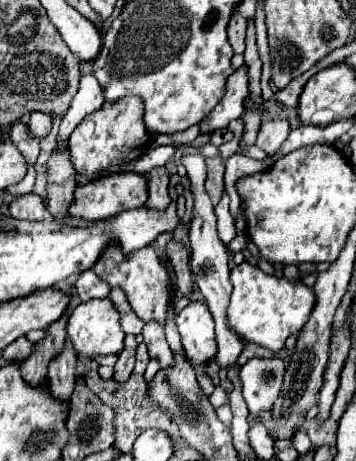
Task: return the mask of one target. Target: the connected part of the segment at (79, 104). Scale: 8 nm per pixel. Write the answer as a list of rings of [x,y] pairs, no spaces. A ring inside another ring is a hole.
[[[84,75],[80,79],[80,87],[78,87],[78,93],[74,95],[72,103],[70,103],[70,109],[68,113],[62,117],[62,125],[60,125],[60,137],[64,139],[64,143],[68,141],[70,133],[74,131],[74,125],[78,125],[78,121],[84,117],[84,115],[90,115],[94,113],[94,109],[100,109],[102,107],[102,91],[100,91],[100,85],[98,81],[94,81],[94,75]]]

